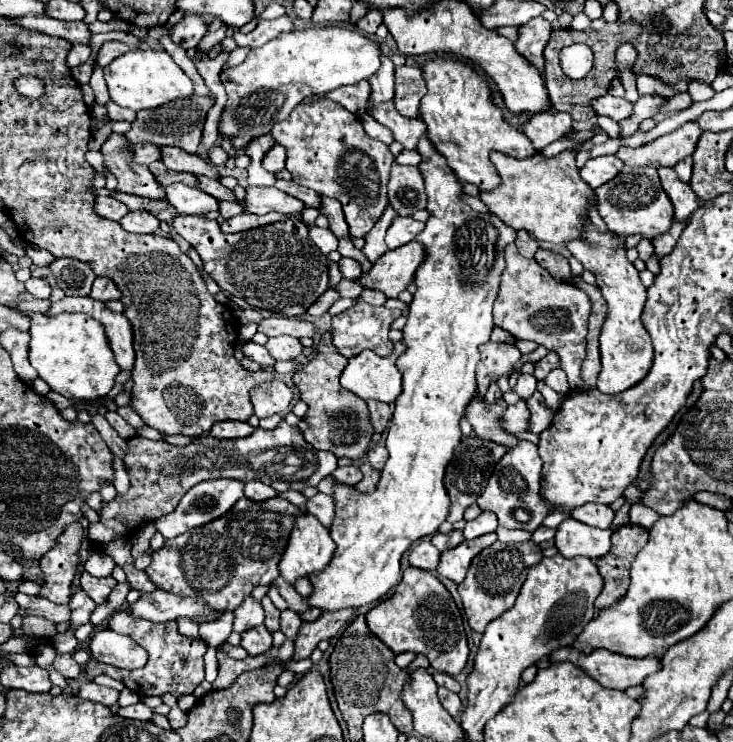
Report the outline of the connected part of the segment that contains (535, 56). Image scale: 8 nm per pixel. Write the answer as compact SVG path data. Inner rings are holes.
M534 17L518 29L518 41L514 43L518 53L524 59L528 59L528 63L534 65L540 73L544 73L546 59L542 51L550 39L550 33L552 33L552 25L544 17Z

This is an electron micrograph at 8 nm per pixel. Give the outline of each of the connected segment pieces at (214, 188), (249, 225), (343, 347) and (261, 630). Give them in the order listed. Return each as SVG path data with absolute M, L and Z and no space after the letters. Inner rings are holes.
M198 177L198 179L200 179L198 187L200 187L202 191L208 191L212 197L216 197L216 199L220 199L220 201L234 201L232 191L226 189L218 179L210 179L210 177Z
M242 213L242 215L236 215L232 219L226 219L220 229L224 233L240 233L240 231L248 231L248 229L254 229L254 227L262 227L262 225L270 225L274 221L282 221L286 219L286 215L278 215L278 213L268 213L268 215L250 215L250 213Z
M356 303L344 313L332 317L332 343L344 357L354 357L364 349L372 349L382 357L390 355L394 351L394 343L388 339L388 331L390 331L390 323L400 315L402 315L400 309L370 307L368 303Z
M266 625L248 629L242 633L242 647L248 651L250 657L258 657L272 647L272 633L266 629Z

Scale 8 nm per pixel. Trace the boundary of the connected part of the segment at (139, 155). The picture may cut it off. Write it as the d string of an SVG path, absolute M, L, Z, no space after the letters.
M136 143L134 145L134 159L136 159L136 163L142 163L142 165L150 165L150 163L158 161L158 145Z

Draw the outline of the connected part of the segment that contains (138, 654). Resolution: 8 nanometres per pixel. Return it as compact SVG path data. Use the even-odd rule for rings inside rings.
M110 629L94 633L90 641L90 653L96 661L118 669L140 669L148 663L148 651L144 651L144 647Z

